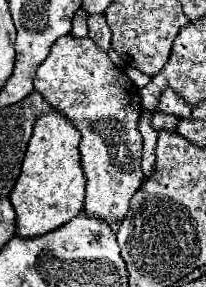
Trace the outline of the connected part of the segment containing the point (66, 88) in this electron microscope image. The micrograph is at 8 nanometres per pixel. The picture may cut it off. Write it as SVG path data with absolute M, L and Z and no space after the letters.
M64 36L56 40L50 56L40 64L34 76L34 86L48 104L68 116L82 134L80 154L88 180L84 212L108 222L122 220L128 212L130 198L144 184L144 174L140 170L142 136L138 118L142 108L138 88L88 36Z

